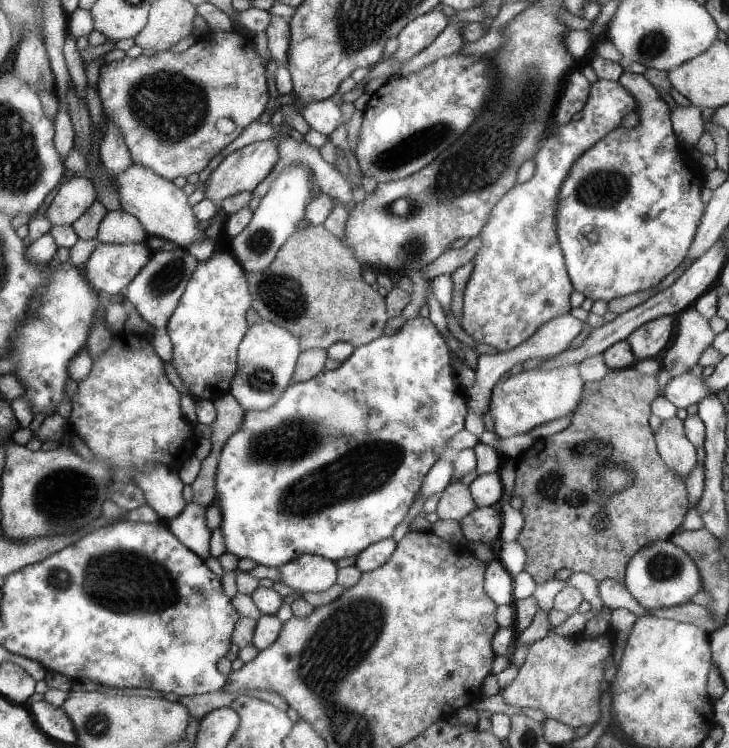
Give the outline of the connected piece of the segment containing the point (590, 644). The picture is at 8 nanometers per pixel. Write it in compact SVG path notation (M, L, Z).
M612 629L597 638L585 637L585 634L561 637L550 632L542 640L530 645L518 675L504 692L500 692L505 703L510 705L512 710L528 707L542 711L548 719L557 720L575 729L582 725L593 728L600 720L600 684L604 680L604 668L612 660L612 638L608 633L612 633Z

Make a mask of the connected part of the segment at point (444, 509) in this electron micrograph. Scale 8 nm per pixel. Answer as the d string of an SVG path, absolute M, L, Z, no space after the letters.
M458 481L450 483L440 494L437 514L440 519L450 518L459 521L476 507L470 487Z

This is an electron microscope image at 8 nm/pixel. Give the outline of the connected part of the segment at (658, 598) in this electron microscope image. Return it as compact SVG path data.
M666 541L650 542L634 554L624 574L628 591L644 609L658 610L691 602L690 598L702 591L701 574L686 551L676 544Z

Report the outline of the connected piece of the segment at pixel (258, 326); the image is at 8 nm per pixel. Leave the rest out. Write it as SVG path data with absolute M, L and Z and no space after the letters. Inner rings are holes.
M260 318L246 330L245 338L238 349L238 370L233 376L229 393L236 398L246 411L265 411L282 398L285 390L293 383L302 348L292 332Z

